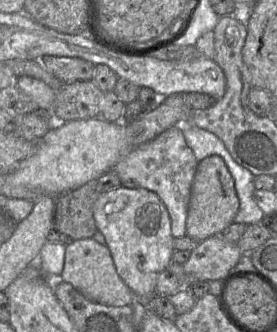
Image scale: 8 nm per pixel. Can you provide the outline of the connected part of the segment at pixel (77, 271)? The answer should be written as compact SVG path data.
M86 238L70 241L66 244L64 267L60 279L73 285L88 299L115 307L133 305L136 302L136 296L131 289L123 282L117 273L113 258L107 245L98 243L94 238Z

